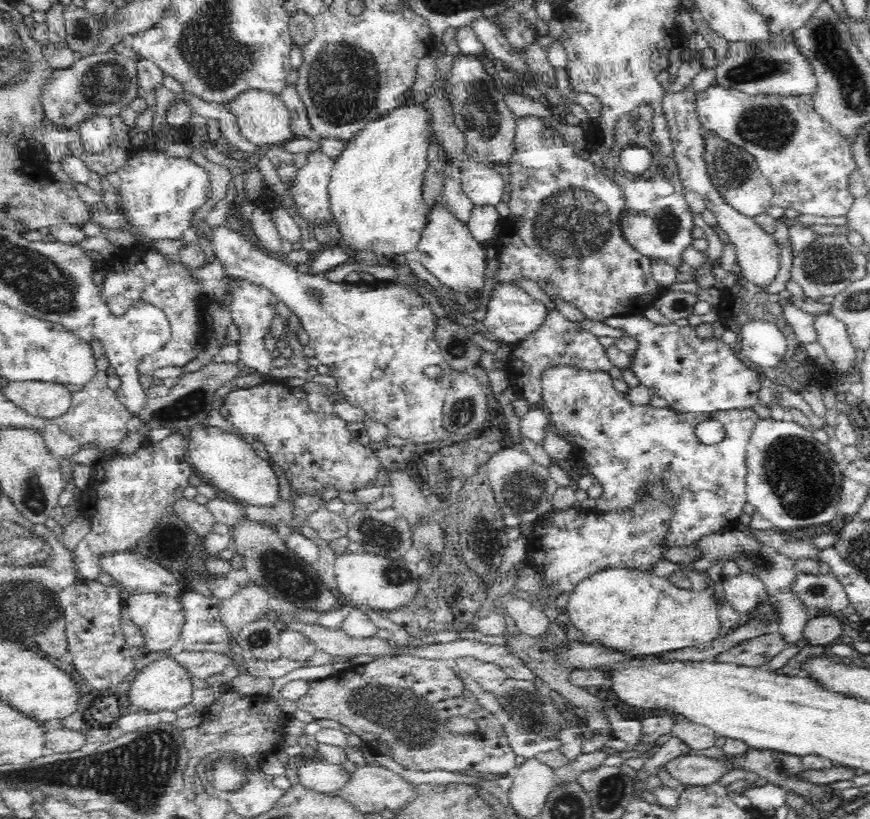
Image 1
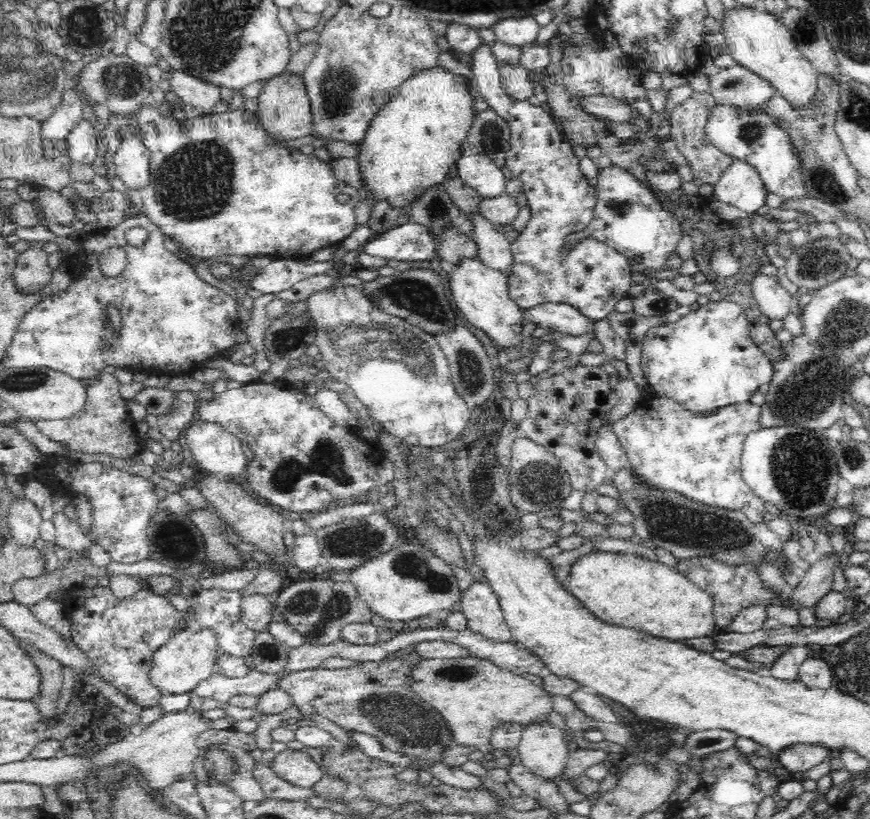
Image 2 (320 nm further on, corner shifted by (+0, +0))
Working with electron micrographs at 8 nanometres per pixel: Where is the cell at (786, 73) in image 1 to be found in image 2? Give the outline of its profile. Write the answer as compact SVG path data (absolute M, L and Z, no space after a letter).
M740 64L722 68L718 74L710 77L709 91L714 95L716 103L750 109L764 106L778 93L769 80Z

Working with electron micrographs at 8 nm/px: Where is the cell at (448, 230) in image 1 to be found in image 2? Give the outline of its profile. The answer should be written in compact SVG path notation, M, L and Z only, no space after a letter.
M462 257L448 273L448 290L452 304L460 314L483 330L499 349L515 347L523 339L521 308L507 293L507 276L500 270L486 266L477 257Z

